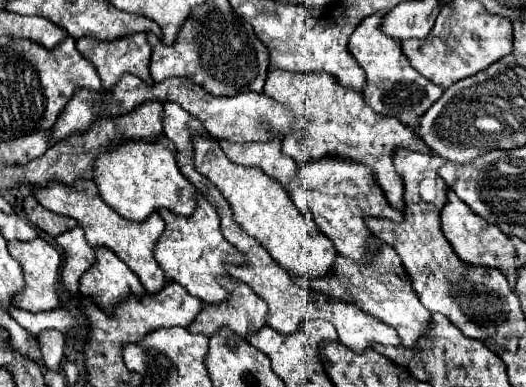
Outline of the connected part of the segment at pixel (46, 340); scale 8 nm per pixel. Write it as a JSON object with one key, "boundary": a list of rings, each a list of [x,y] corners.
{"boundary":[[[47,329],[47,331],[39,333],[37,337],[39,337],[39,343],[43,345],[43,349],[41,349],[43,365],[51,371],[59,371],[63,351],[65,351],[65,333],[61,333],[57,329]]]}

